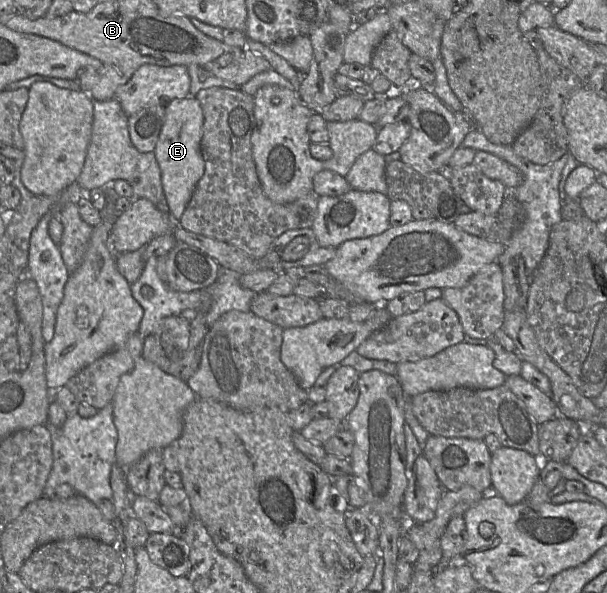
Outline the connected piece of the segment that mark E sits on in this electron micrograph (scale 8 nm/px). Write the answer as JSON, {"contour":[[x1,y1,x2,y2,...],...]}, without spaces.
{"contour":[[192,96,173,99,166,105,165,117,154,154,161,171,163,192,171,217,179,222,204,174,205,162,201,153,203,112,199,101]]}

